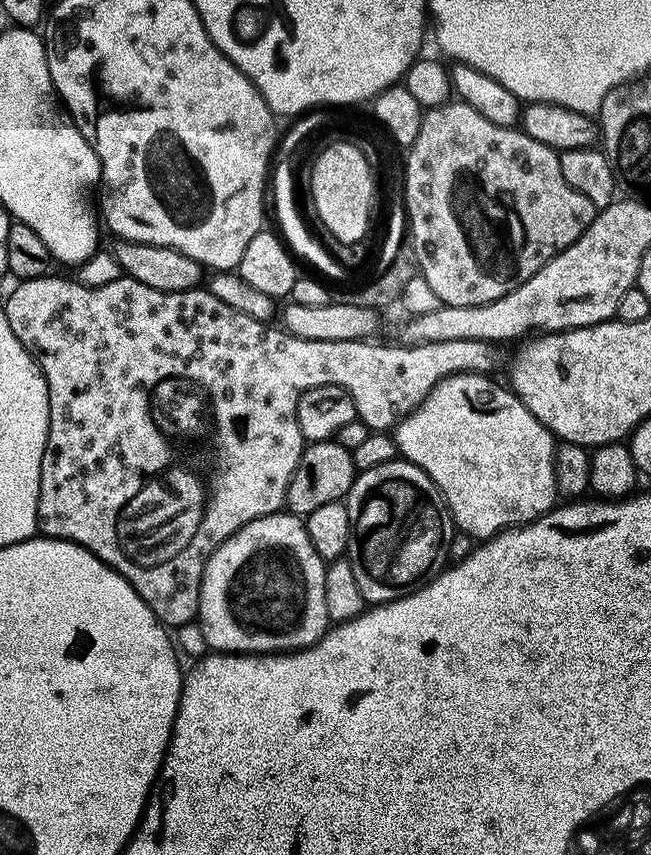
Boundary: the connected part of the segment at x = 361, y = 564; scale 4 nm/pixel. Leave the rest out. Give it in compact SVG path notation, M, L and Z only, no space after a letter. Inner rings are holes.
M403 458L395 459L365 472L363 469L354 490L346 497L348 524L352 528L347 559L354 566L362 594L372 606L392 604L412 595L413 586L449 563L448 551L452 548L454 525L436 483L418 466Z

